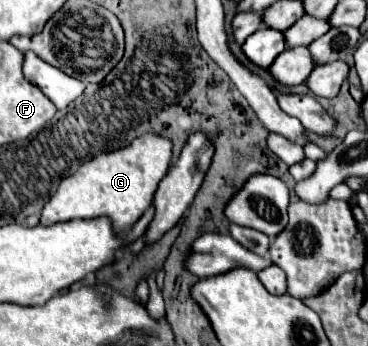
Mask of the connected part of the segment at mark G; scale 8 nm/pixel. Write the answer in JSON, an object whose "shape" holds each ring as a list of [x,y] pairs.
{"shape":[[[143,135],[131,145],[103,153],[93,161],[81,165],[81,169],[65,177],[57,193],[49,199],[41,213],[41,225],[63,223],[71,219],[97,219],[109,217],[117,235],[123,235],[137,223],[137,219],[151,207],[159,181],[167,175],[171,165],[171,143],[159,135]]]}

